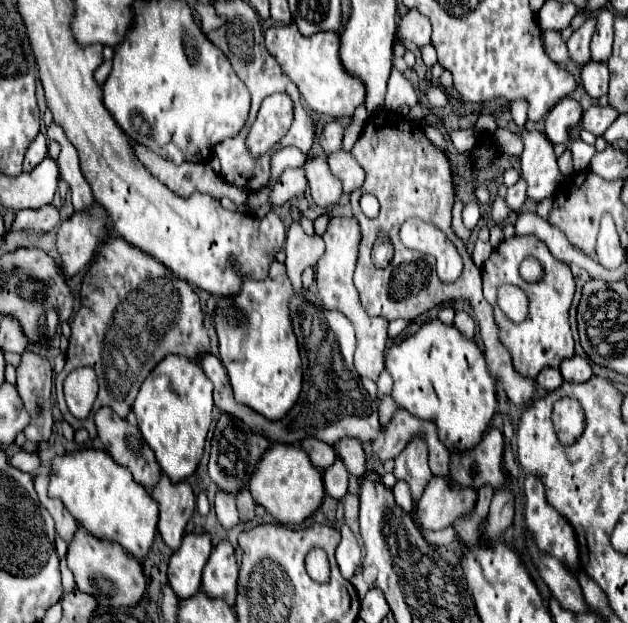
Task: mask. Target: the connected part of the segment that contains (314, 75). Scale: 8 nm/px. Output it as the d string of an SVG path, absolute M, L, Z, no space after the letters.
M296 23L290 25L272 25L264 33L268 51L276 57L282 71L298 85L306 107L316 113L330 115L330 117L352 117L356 107L364 103L364 85L360 79L352 77L338 55L340 49L340 35L332 31L314 33L310 37L302 35Z

